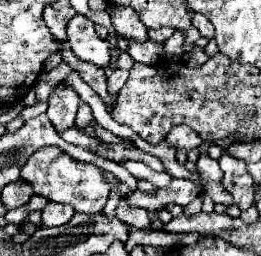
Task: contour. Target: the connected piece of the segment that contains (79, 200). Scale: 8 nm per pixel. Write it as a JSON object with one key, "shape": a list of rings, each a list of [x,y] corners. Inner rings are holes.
{"shape":[[[44,147],[32,153],[32,157],[28,157],[28,161],[22,165],[20,177],[22,181],[32,185],[36,195],[58,203],[68,203],[82,213],[100,213],[110,193],[110,187],[108,183],[104,183],[102,171],[96,165],[74,161],[68,153],[60,151],[58,147]]]}

